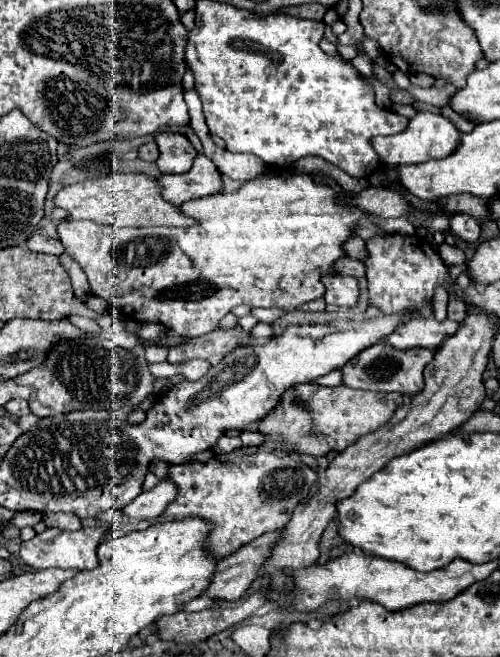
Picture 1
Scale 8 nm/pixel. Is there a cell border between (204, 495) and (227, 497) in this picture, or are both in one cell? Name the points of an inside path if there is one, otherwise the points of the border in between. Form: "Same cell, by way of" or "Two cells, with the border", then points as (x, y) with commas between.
Same cell, by way of (211, 486), (215, 491)

